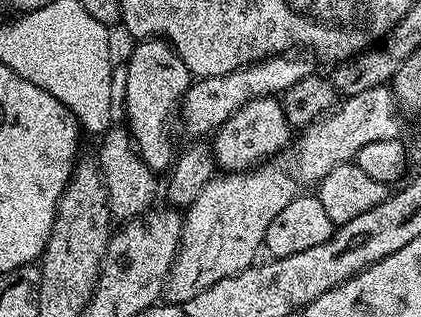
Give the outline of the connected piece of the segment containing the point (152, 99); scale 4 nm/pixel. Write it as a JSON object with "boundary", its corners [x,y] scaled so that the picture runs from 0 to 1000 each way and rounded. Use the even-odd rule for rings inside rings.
{"boundary":[[[349,120],[325,129],[309,164],[309,192],[299,202],[299,366],[309,375],[304,413],[311,445],[333,495],[359,536],[392,533],[416,502],[418,467],[404,457],[404,363],[416,363],[435,303],[451,281],[456,243],[447,208],[413,164],[413,151],[382,120]]]}

